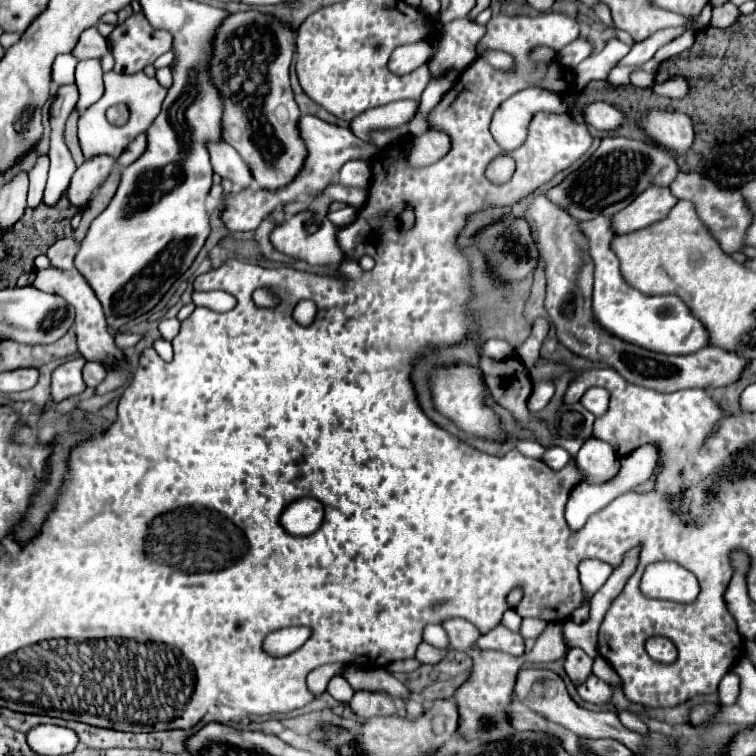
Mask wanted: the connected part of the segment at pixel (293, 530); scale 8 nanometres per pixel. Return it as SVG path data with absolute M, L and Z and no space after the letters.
M297 499L281 513L281 527L295 537L311 535L323 521L323 505L317 499Z

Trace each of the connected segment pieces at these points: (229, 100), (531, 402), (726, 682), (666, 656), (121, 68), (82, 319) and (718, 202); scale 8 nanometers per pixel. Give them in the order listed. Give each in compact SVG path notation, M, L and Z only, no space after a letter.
M245 11L229 15L215 33L209 73L225 101L223 141L233 145L251 167L253 181L261 189L279 189L291 183L303 167L307 149L299 137L299 107L289 87L289 65L295 37L271 15Z
M539 381L533 385L533 391L527 399L529 411L541 411L545 405L548 405L555 391L554 383L551 381Z
M729 671L721 683L719 683L719 699L721 699L721 705L733 705L739 697L739 675Z
M651 637L647 639L647 654L655 661L664 664L673 663L677 658L677 649L667 637Z
M133 13L129 19L125 19L121 25L117 25L109 37L107 43L111 47L111 53L115 57L115 71L117 73L139 73L147 65L153 65L155 59L171 49L171 33L169 31L159 31L151 27L151 23L145 19L143 13Z
M47 267L43 271L39 271L33 287L59 295L63 297L67 303L71 303L75 307L75 331L77 331L77 345L81 355L87 361L97 361L97 363L123 363L123 351L115 345L113 335L107 331L107 323L105 323L105 315L101 309L99 299L95 297L93 289L89 287L89 283L83 279L83 275L79 275L79 271L71 269L71 271L61 271L61 269L53 269Z
M679 173L677 179L669 187L677 199L687 199L697 207L701 221L707 225L711 235L719 241L723 251L739 253L745 247L745 231L751 225L753 215L743 199L743 195L737 189L723 189L699 173Z

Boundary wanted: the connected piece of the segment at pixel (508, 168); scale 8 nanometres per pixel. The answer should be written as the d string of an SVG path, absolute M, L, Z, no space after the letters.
M499 155L489 167L487 167L487 179L493 183L505 183L515 171L515 161L507 155Z

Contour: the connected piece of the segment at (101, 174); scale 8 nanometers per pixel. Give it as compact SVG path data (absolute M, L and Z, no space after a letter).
M97 155L95 159L89 159L81 167L77 167L71 185L67 189L67 199L71 201L73 207L79 209L77 215L73 217L73 223L79 223L83 209L91 203L97 189L107 181L113 165L115 165L113 157Z

